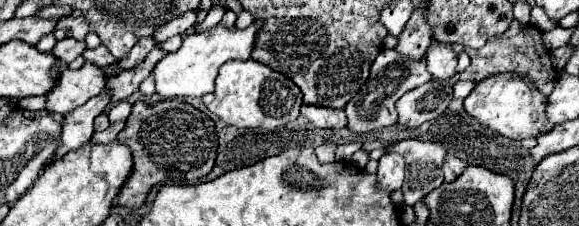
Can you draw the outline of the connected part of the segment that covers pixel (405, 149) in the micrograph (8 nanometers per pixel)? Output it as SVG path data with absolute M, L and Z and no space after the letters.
M401 140L387 146L387 152L399 152L407 160L407 174L403 184L405 204L415 204L431 190L443 184L443 160L447 150L443 144L427 140Z

